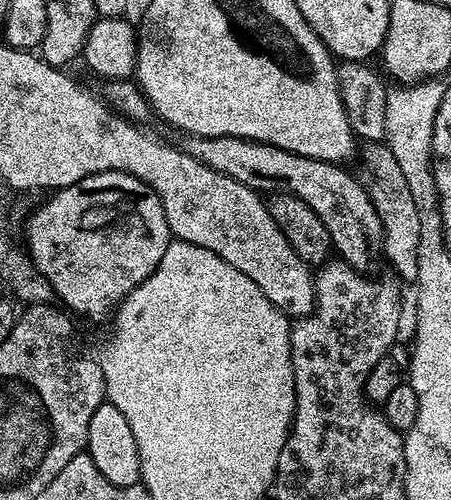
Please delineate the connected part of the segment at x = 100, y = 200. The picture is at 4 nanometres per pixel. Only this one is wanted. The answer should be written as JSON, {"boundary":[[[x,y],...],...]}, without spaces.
{"boundary":[[[106,171],[85,177],[68,187],[58,188],[27,219],[27,251],[31,254],[34,270],[45,277],[52,292],[64,299],[66,310],[87,319],[110,316],[119,302],[145,277],[161,265],[165,249],[173,242],[169,221],[161,201],[145,181],[120,171]]]}

